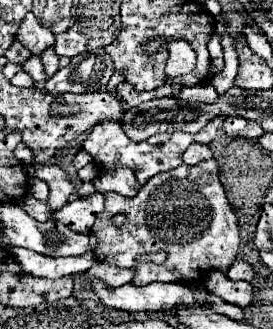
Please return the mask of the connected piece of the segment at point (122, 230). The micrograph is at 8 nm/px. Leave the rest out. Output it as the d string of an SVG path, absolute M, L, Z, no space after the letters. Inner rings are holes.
M207 159L195 167L189 167L181 163L177 169L157 173L151 177L143 189L137 193L137 197L127 199L119 193L105 193L105 209L103 213L95 219L95 225L89 231L91 239L91 251L95 253L97 261L111 263L117 267L133 267L135 257L143 253L153 253L153 251L167 251L167 263L165 265L153 265L153 263L141 263L133 277L133 285L147 285L155 281L175 281L175 283L203 283L205 277L211 271L227 271L229 265L237 257L239 249L239 225L237 217L227 201L223 183L219 181L219 167L215 159ZM113 215L125 215L123 225L113 225L111 217Z

